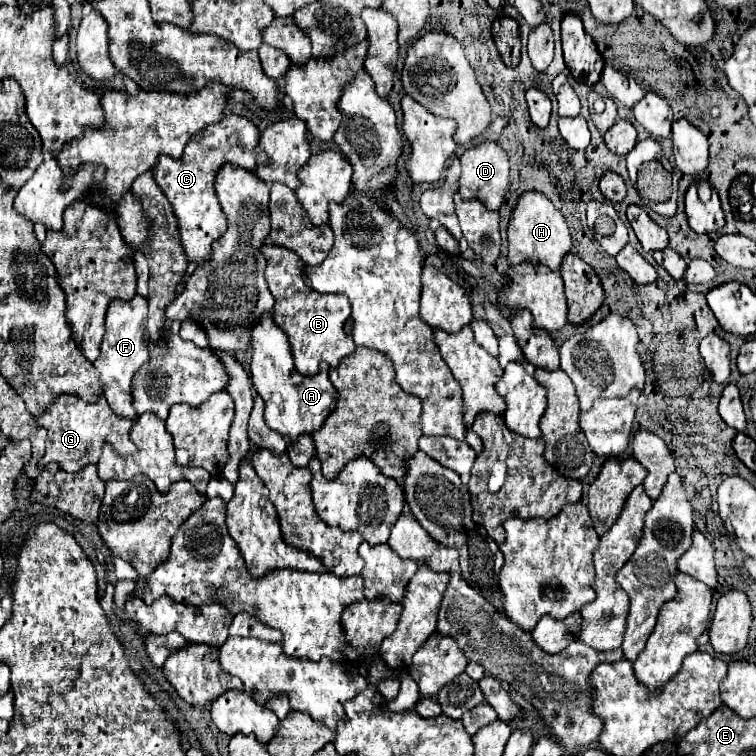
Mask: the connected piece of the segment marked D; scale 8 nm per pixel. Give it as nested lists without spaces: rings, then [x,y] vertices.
[[[486,141],[486,143],[478,143],[470,149],[466,149],[462,153],[460,161],[462,161],[462,177],[460,177],[460,191],[458,193],[464,199],[480,199],[484,205],[498,211],[504,201],[504,193],[508,189],[510,161],[506,157],[506,151],[498,143]]]

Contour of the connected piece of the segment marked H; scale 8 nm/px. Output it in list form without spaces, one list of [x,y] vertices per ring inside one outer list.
[[[524,191],[508,221],[508,261],[512,265],[522,261],[544,263],[552,271],[558,271],[566,253],[572,251],[572,237],[562,213],[540,191]]]

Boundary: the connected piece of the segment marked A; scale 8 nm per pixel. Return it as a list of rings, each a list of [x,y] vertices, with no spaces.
[[[266,311],[264,315],[260,315],[258,323],[252,327],[250,337],[252,337],[250,373],[256,391],[266,401],[266,411],[264,411],[266,425],[278,431],[288,441],[294,441],[302,433],[314,433],[316,429],[320,429],[336,403],[336,391],[330,383],[328,364],[322,362],[320,371],[316,375],[298,373],[292,363],[288,337],[274,323],[274,311]]]

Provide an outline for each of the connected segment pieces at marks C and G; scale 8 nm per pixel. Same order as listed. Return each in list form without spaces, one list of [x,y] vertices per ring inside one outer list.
[[[224,113],[220,123],[204,127],[200,133],[196,133],[180,159],[172,159],[168,155],[160,155],[158,163],[154,165],[154,179],[166,199],[172,205],[172,211],[178,219],[178,235],[182,249],[188,257],[188,263],[194,263],[196,267],[204,267],[212,259],[212,241],[220,237],[226,231],[226,219],[220,211],[220,203],[216,199],[214,191],[214,175],[224,163],[236,163],[244,169],[254,171],[256,163],[264,159],[262,155],[254,153],[254,147],[258,143],[260,131],[258,127],[248,121],[246,117]]]
[[[58,395],[42,415],[38,415],[38,425],[48,431],[46,439],[46,453],[40,459],[42,465],[48,465],[50,461],[56,461],[64,471],[78,471],[80,467],[86,467],[88,463],[96,463],[102,445],[108,439],[114,449],[122,455],[136,453],[136,445],[130,441],[128,431],[132,427],[132,419],[126,419],[122,415],[116,415],[104,397],[100,397],[96,403],[88,403],[82,397],[76,395]]]

